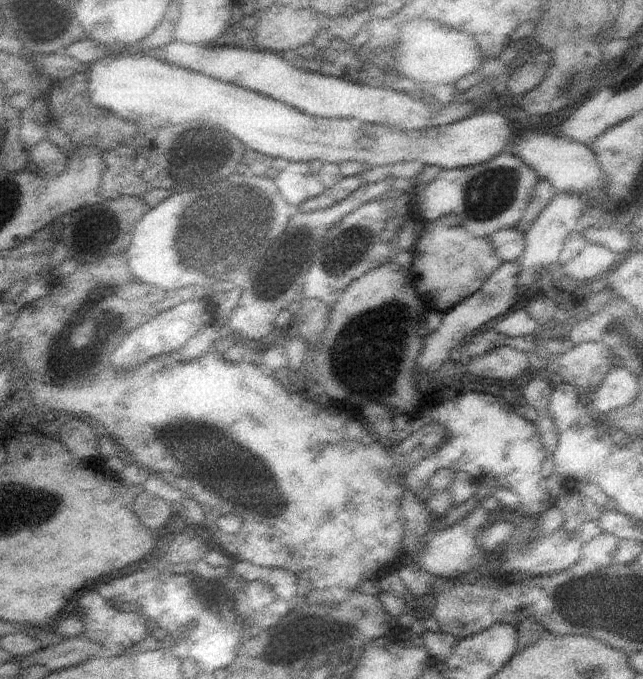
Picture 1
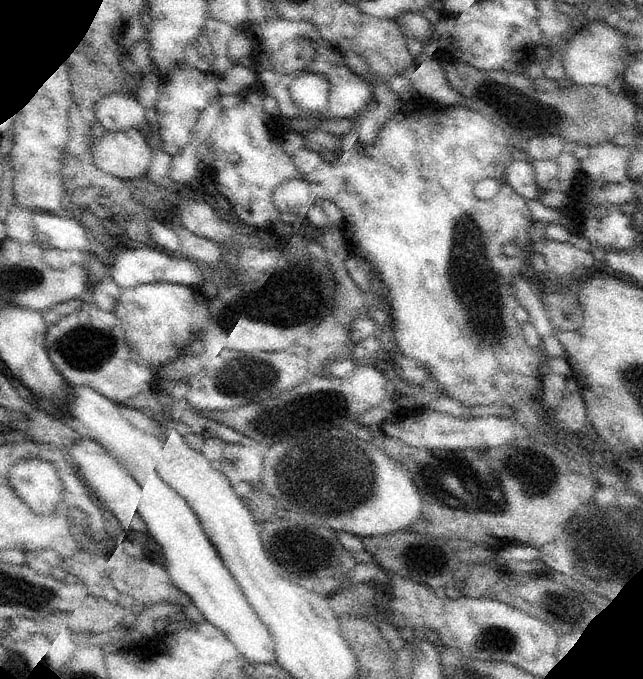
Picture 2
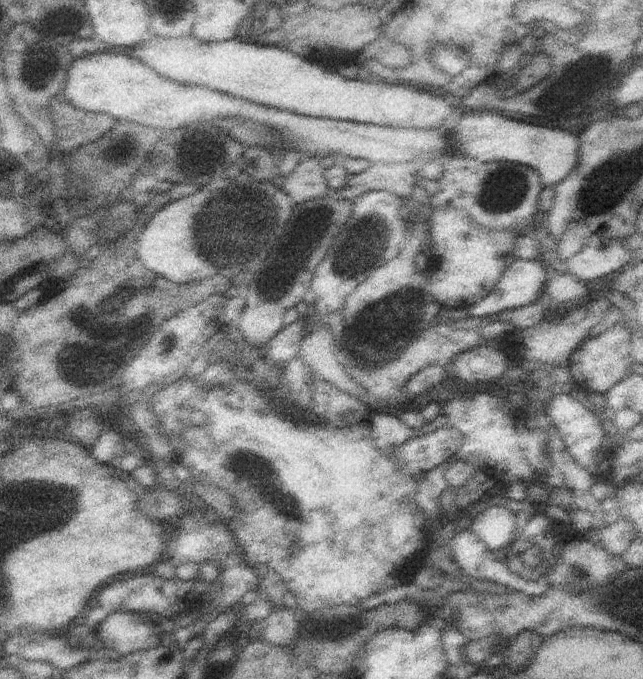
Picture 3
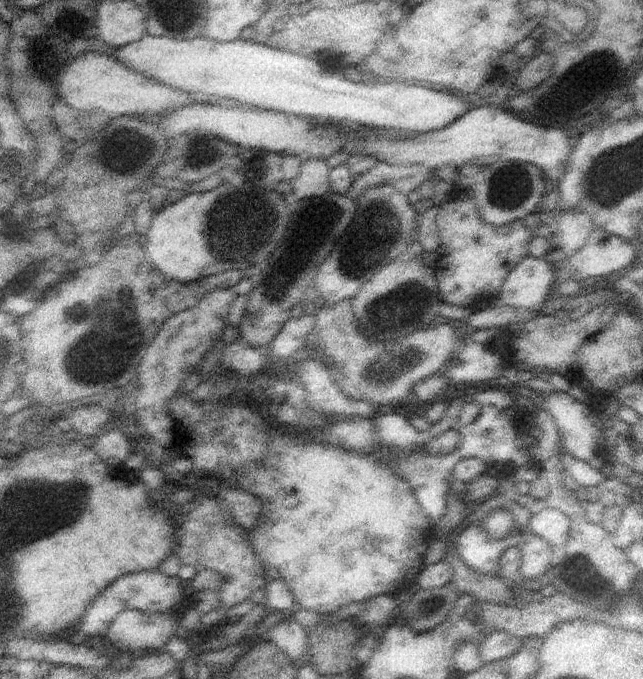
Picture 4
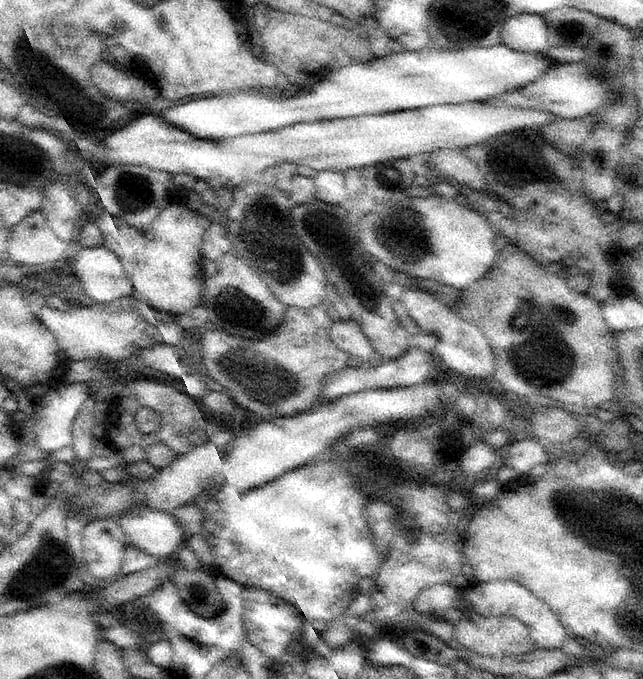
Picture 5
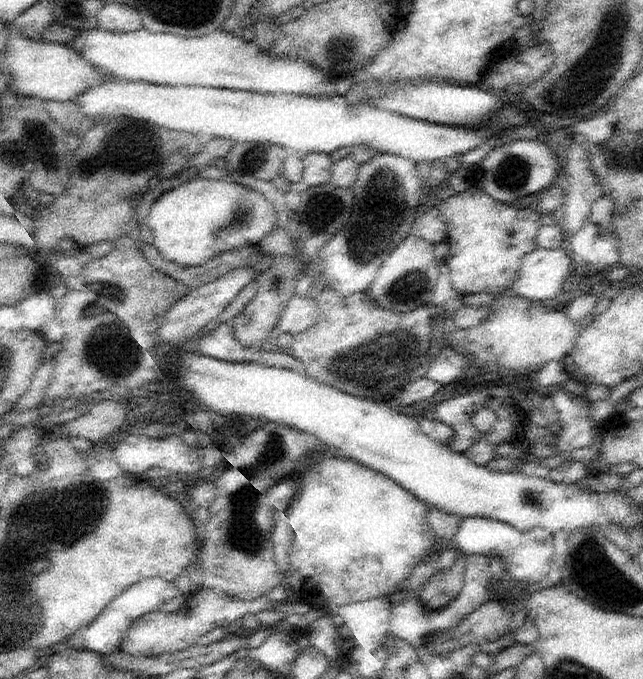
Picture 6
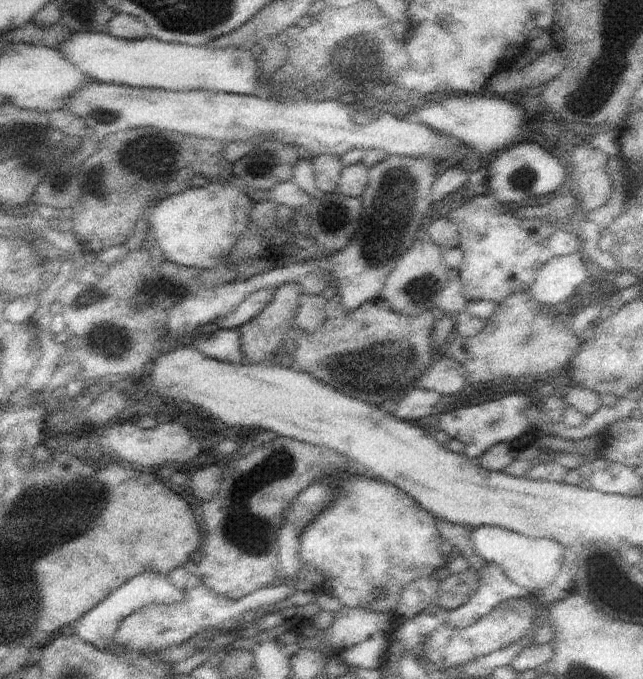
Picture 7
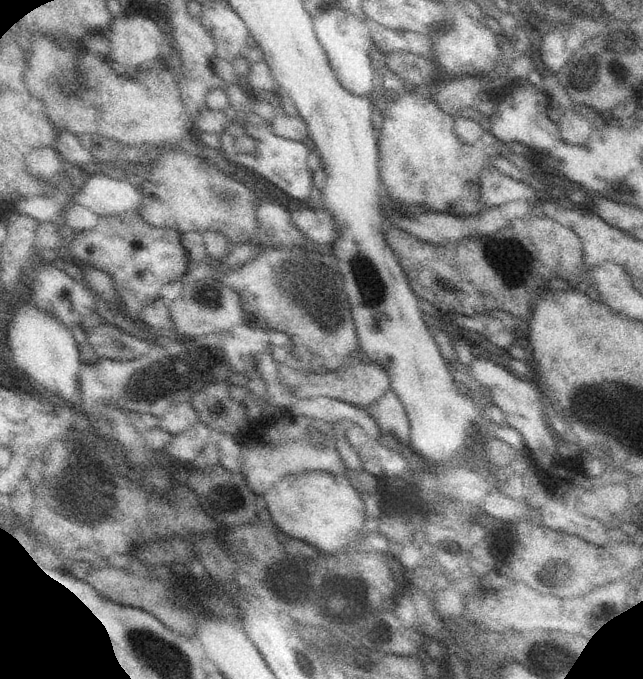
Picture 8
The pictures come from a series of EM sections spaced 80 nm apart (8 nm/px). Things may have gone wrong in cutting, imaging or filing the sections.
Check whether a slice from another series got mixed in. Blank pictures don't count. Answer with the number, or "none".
none

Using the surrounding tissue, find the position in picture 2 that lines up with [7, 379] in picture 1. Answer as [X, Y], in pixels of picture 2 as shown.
[593, 504]

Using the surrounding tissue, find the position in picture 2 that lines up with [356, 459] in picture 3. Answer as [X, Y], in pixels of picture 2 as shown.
[379, 217]

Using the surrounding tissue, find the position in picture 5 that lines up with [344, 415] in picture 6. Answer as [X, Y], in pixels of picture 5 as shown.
[297, 431]

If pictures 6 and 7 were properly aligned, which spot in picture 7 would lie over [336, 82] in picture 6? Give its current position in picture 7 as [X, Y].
[342, 89]

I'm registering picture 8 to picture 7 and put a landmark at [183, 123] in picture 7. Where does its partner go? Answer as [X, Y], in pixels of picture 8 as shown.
[252, 587]

